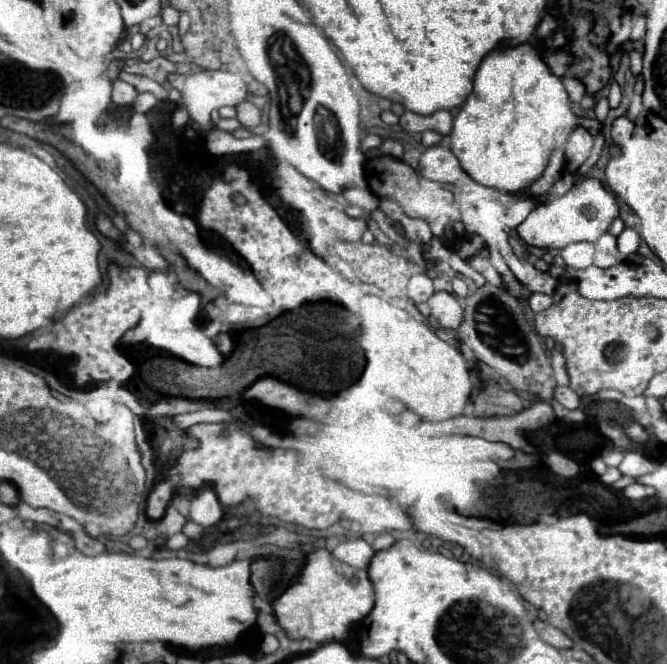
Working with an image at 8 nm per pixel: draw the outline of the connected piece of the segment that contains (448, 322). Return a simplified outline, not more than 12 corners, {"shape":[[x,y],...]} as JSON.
{"shape":[[434,292],[430,314],[442,328],[458,330],[464,310],[450,292]]}

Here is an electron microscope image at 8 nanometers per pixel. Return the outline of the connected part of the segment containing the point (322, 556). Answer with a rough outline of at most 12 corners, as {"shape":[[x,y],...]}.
{"shape":[[324,548],[272,602],[288,638],[342,642],[368,616],[368,572]]}

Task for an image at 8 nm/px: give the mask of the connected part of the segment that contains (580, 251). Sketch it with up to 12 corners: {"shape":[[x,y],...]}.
{"shape":[[574,242],[560,250],[566,266],[592,264],[594,246]]}

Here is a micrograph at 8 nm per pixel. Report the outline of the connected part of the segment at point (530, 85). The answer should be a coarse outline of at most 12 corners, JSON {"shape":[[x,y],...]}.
{"shape":[[534,44],[474,76],[450,150],[478,184],[520,192],[576,126]]}

